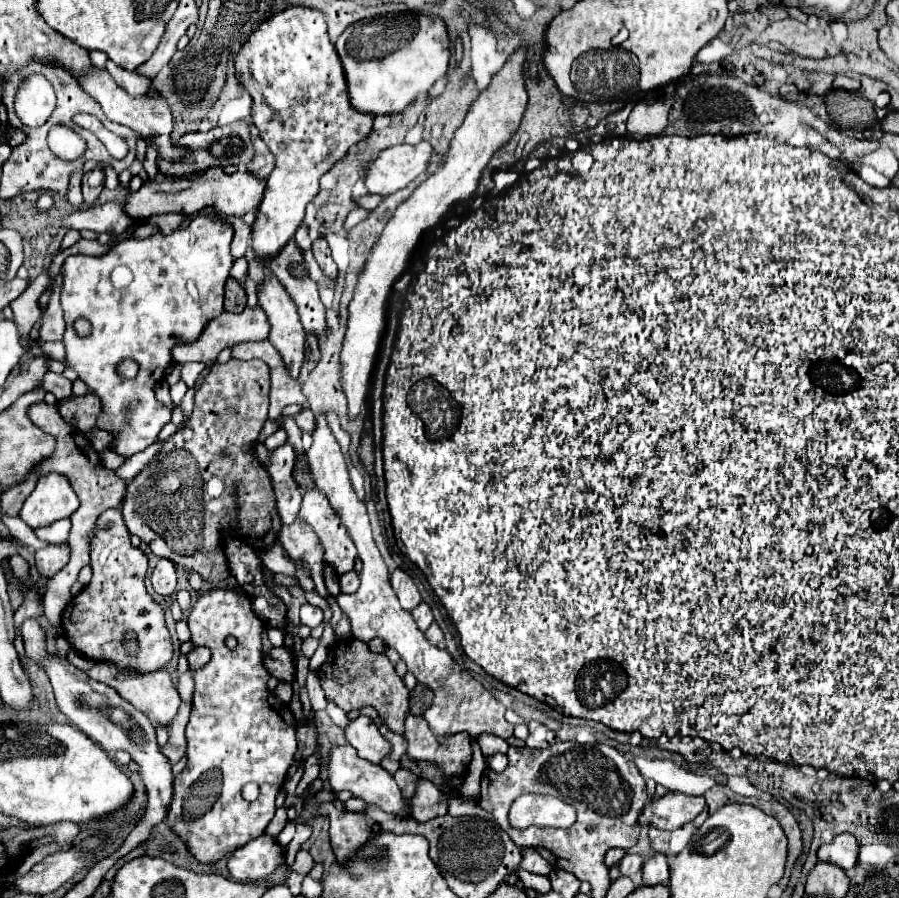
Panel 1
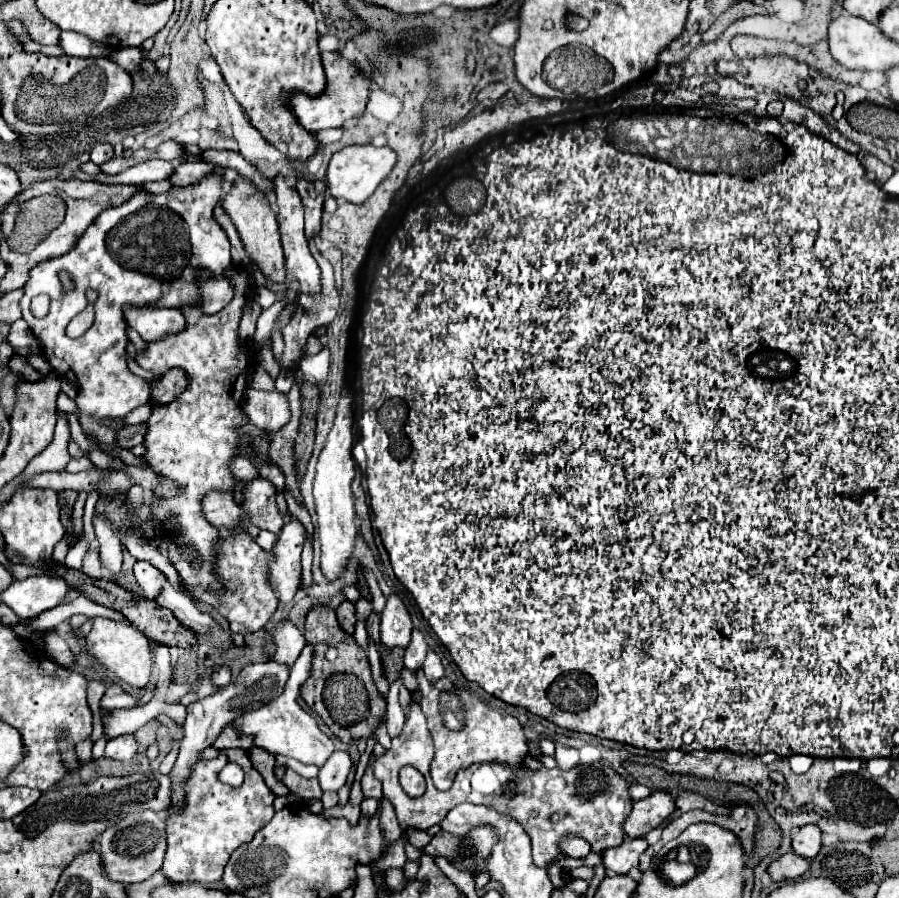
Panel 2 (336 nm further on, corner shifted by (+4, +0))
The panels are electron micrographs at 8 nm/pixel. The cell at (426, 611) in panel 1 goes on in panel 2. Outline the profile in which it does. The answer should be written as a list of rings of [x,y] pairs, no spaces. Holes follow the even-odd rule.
[[[413,628],[411,642],[405,648],[405,666],[411,670],[417,670],[425,660],[425,652],[427,652],[427,642],[425,642],[423,634],[417,628]]]

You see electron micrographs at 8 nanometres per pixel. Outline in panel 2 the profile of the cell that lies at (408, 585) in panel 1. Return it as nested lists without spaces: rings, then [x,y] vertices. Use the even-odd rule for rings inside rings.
[[[391,594],[381,614],[381,642],[385,646],[405,648],[411,640],[411,630],[413,630],[413,622],[403,600],[397,594]]]

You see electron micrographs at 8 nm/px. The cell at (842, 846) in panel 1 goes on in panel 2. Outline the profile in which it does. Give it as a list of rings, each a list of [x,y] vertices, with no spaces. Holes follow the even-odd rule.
[[[807,824],[793,836],[793,850],[803,858],[815,858],[821,850],[821,830],[815,824]]]

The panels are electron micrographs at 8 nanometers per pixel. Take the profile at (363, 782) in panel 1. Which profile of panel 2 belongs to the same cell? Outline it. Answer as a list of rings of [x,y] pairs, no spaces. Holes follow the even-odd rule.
[[[305,644],[305,648],[301,650],[299,658],[295,660],[295,664],[291,668],[291,676],[285,684],[283,694],[279,698],[275,698],[273,702],[269,702],[267,706],[239,716],[235,720],[235,728],[243,734],[253,734],[255,744],[269,750],[271,754],[283,754],[283,756],[295,758],[303,764],[313,764],[313,766],[321,768],[325,764],[325,760],[335,752],[335,744],[325,732],[321,732],[321,728],[317,726],[317,720],[299,706],[299,688],[309,678],[311,668],[313,668],[313,646]]]

